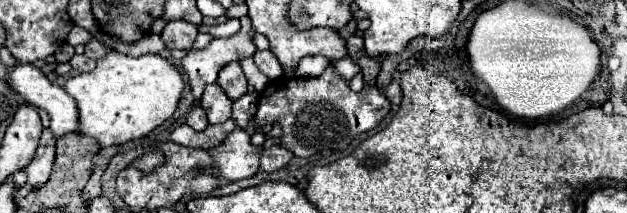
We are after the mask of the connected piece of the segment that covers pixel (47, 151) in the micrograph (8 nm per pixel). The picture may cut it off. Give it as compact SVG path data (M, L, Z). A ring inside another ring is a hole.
M43 128L39 148L37 148L33 160L25 166L27 184L31 188L39 188L39 186L43 186L47 182L47 178L51 174L53 158L55 158L55 142L53 142L53 136L51 136L51 130Z

